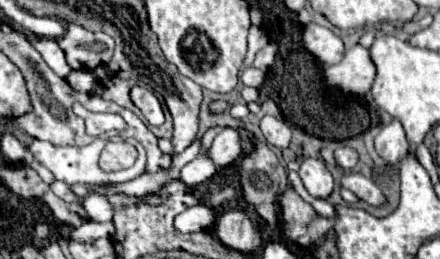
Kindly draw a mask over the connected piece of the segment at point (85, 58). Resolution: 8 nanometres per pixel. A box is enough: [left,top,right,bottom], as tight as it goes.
[58,25,114,71]

